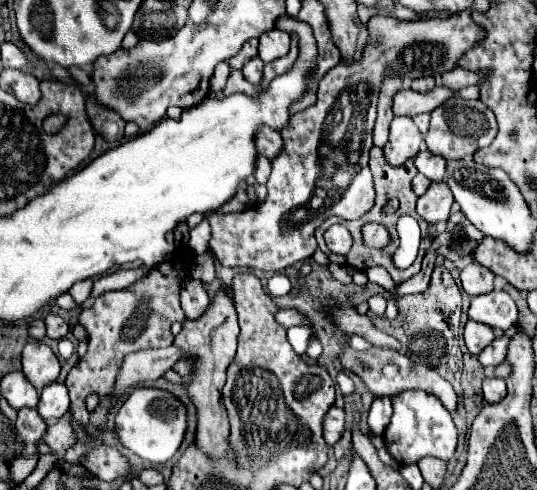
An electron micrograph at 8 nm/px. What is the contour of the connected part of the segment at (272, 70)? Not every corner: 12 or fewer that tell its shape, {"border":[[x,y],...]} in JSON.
{"border":[[290,34],[286,58],[264,66],[260,88],[264,90],[276,76],[288,72],[300,54],[298,34]]}

